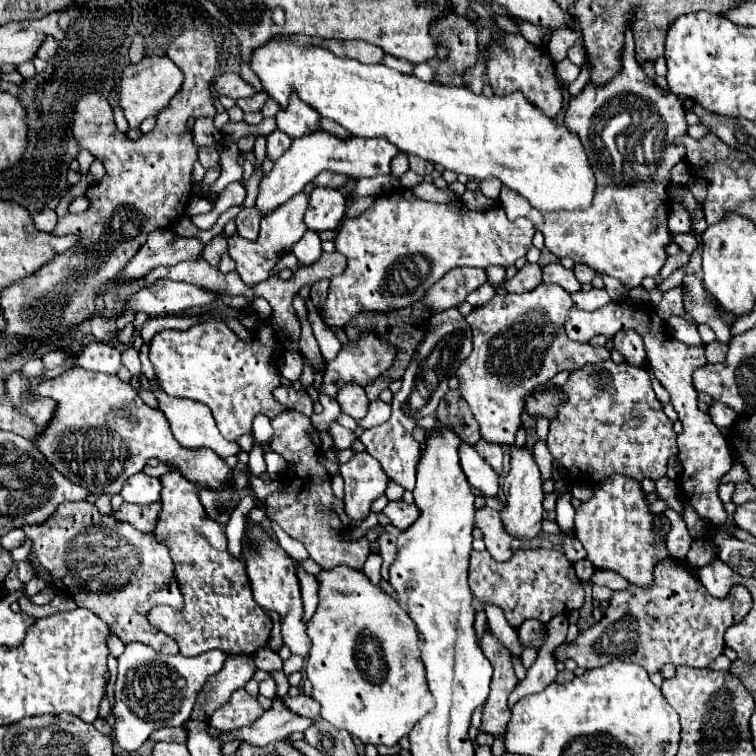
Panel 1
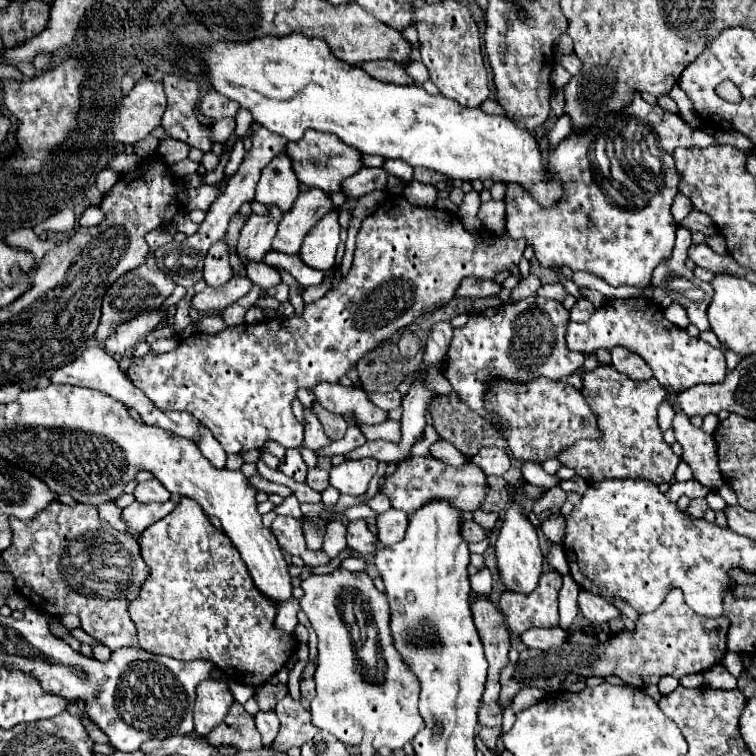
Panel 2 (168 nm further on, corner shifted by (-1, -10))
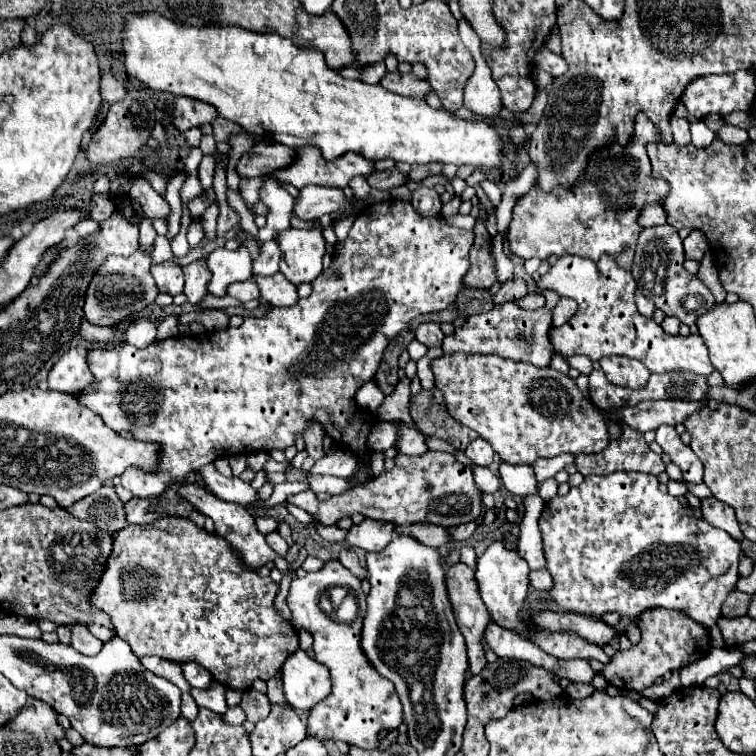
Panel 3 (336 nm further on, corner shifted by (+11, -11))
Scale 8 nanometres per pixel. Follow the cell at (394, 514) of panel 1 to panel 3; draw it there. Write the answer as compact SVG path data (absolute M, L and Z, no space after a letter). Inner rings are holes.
M364 519L360 525L354 525L346 535L348 547L360 547L364 551L380 551L392 539L394 523L380 523L374 519Z

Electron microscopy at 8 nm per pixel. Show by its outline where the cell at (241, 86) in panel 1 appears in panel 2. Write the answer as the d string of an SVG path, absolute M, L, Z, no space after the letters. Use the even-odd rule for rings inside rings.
M210 90L208 94L204 94L198 102L198 110L208 116L210 120L222 120L222 118L234 118L236 112L240 110L240 106L236 106L236 102L224 98L222 94L218 96L214 90Z

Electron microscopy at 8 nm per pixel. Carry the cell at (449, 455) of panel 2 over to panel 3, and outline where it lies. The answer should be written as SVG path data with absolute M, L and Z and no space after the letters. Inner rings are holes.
M400 423L396 445L398 445L398 451L406 453L406 455L422 455L428 451L428 447L424 443L424 435L420 431L406 427L404 423Z

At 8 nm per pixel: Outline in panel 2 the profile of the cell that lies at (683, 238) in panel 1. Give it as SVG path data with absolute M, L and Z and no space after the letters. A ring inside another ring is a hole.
M692 244L690 246L690 260L696 262L696 266L700 268L706 268L714 274L720 274L720 272L730 272L732 276L738 276L738 278L746 278L746 270L742 266L738 266L728 254L720 256L716 254L708 244Z

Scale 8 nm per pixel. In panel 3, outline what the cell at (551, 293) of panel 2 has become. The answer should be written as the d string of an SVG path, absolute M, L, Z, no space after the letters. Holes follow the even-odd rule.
M528 293L524 299L518 301L518 305L522 309L538 309L538 307L544 307L544 295L540 295L540 293Z

